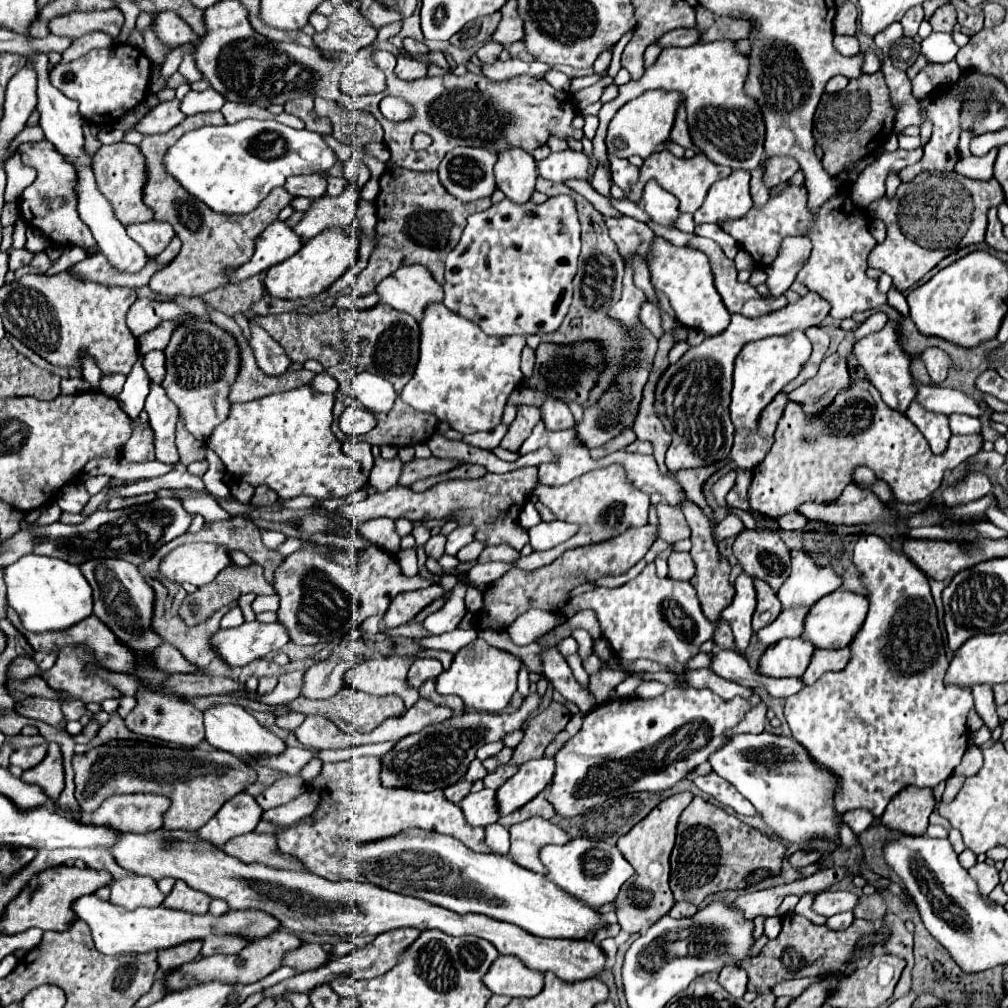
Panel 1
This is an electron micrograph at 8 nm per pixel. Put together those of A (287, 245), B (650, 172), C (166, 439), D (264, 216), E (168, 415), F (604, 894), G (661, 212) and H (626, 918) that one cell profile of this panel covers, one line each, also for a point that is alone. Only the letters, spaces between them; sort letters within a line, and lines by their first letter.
A
B
C E
D
F
G
H

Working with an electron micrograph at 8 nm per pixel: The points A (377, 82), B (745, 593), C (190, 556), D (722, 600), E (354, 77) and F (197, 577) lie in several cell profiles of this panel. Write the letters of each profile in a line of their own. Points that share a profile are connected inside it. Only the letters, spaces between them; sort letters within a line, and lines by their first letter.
A E
B
C F
D

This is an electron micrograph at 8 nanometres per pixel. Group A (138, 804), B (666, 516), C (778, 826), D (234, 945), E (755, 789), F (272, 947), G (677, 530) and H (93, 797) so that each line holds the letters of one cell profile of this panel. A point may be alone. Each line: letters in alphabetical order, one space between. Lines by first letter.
A
B G
C E
D
F
H

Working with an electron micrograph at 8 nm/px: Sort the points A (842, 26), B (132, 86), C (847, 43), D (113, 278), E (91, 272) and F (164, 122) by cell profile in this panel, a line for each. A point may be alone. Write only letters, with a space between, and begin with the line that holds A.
A
B
C
D E
F

